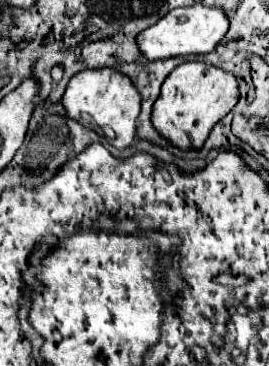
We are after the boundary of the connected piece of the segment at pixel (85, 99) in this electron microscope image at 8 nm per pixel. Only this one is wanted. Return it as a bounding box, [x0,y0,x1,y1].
[62,69,140,149]

